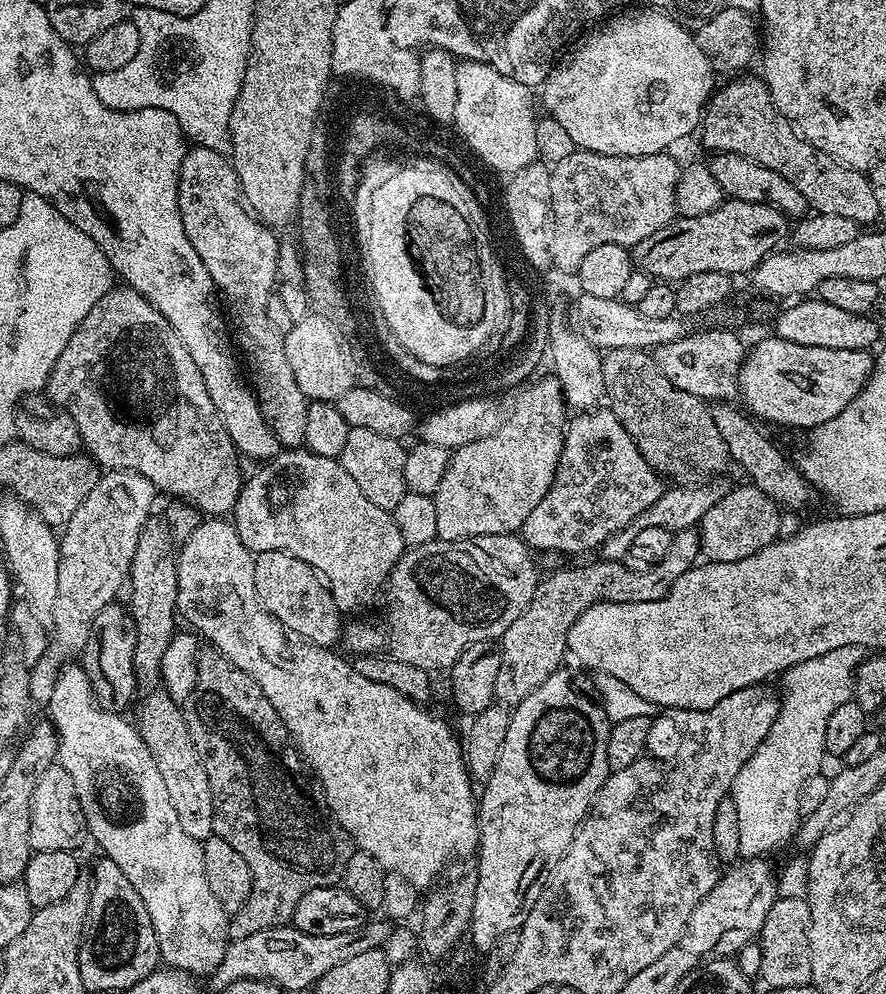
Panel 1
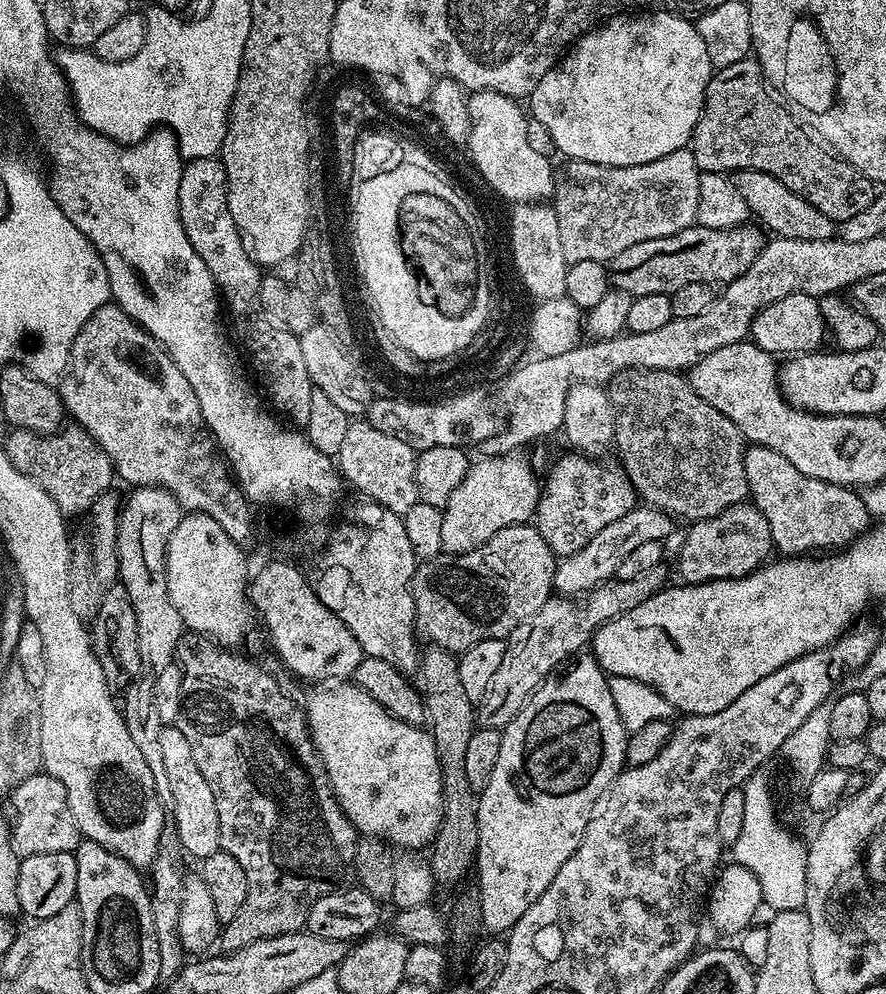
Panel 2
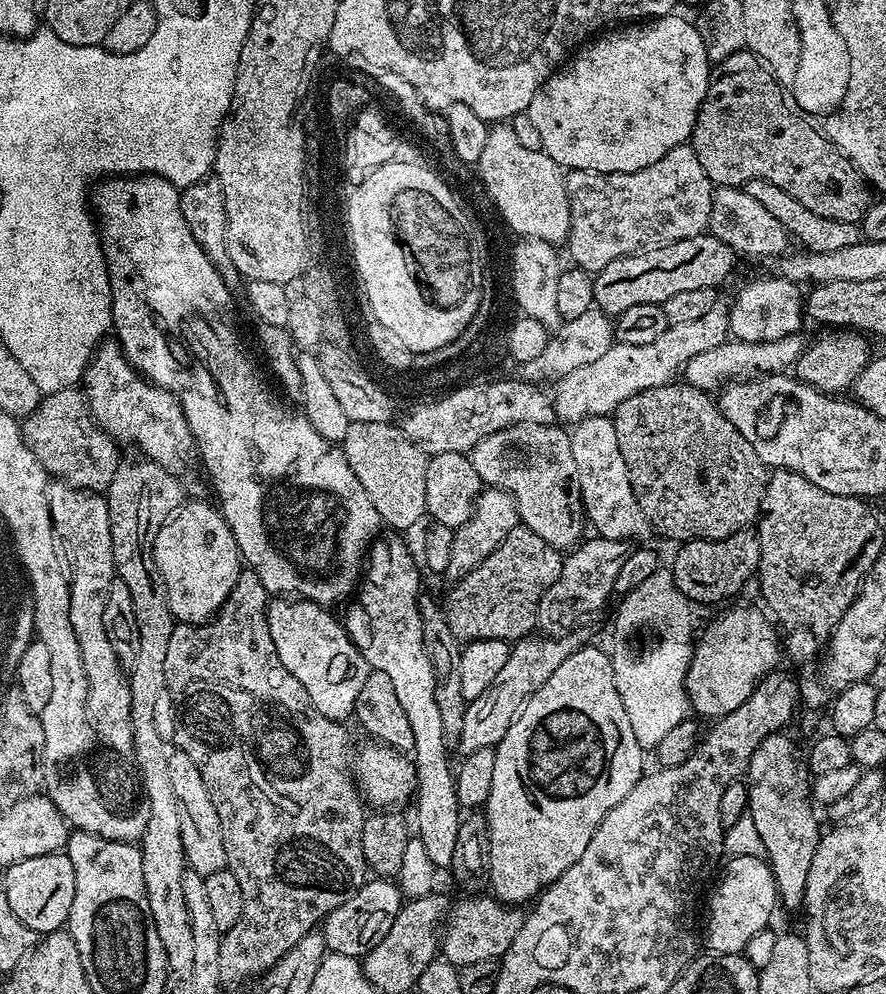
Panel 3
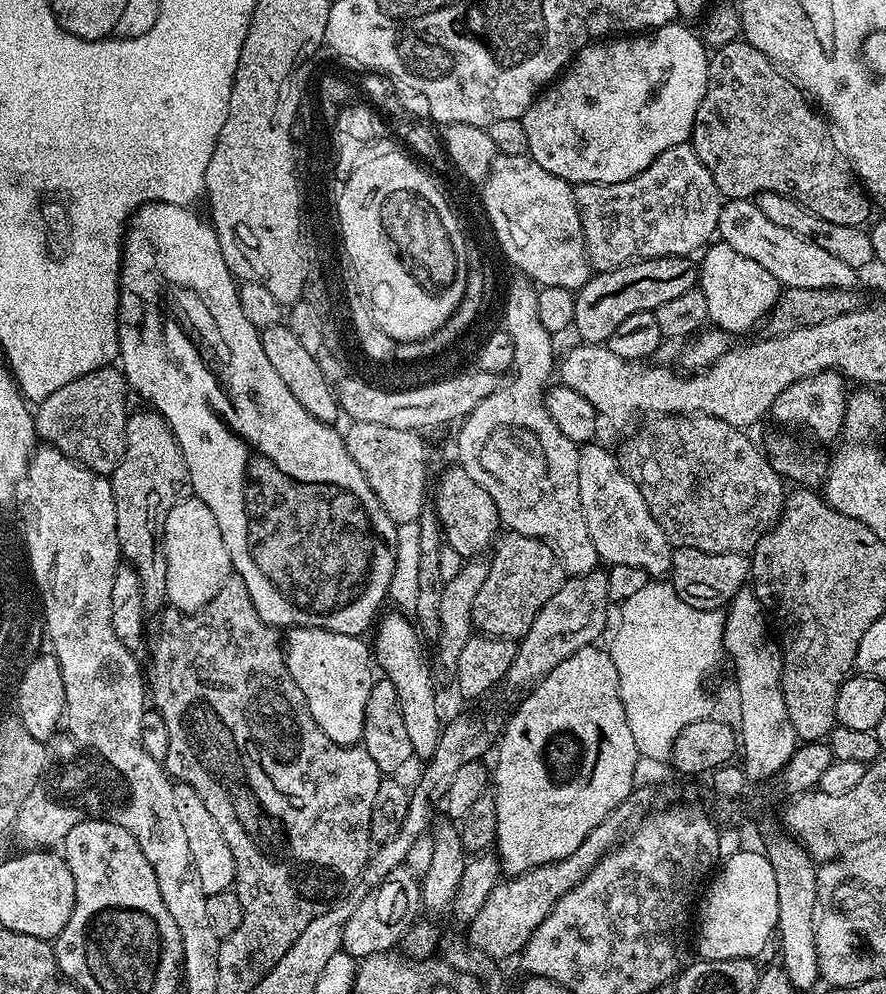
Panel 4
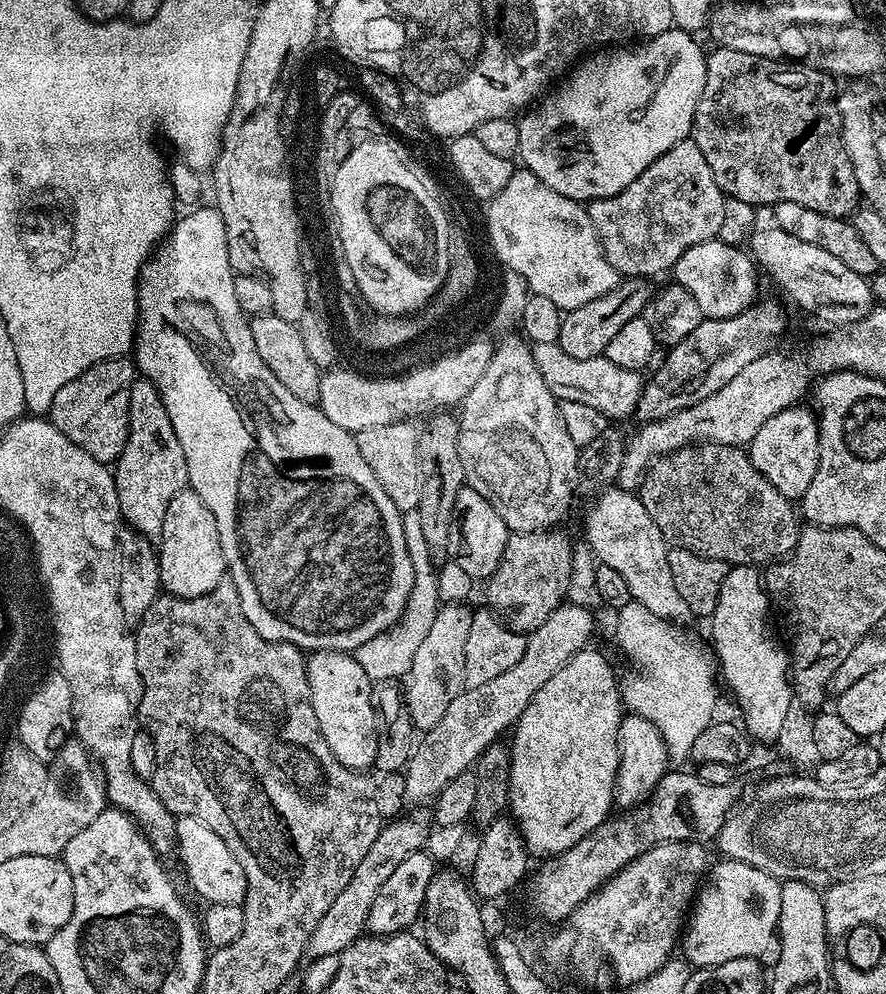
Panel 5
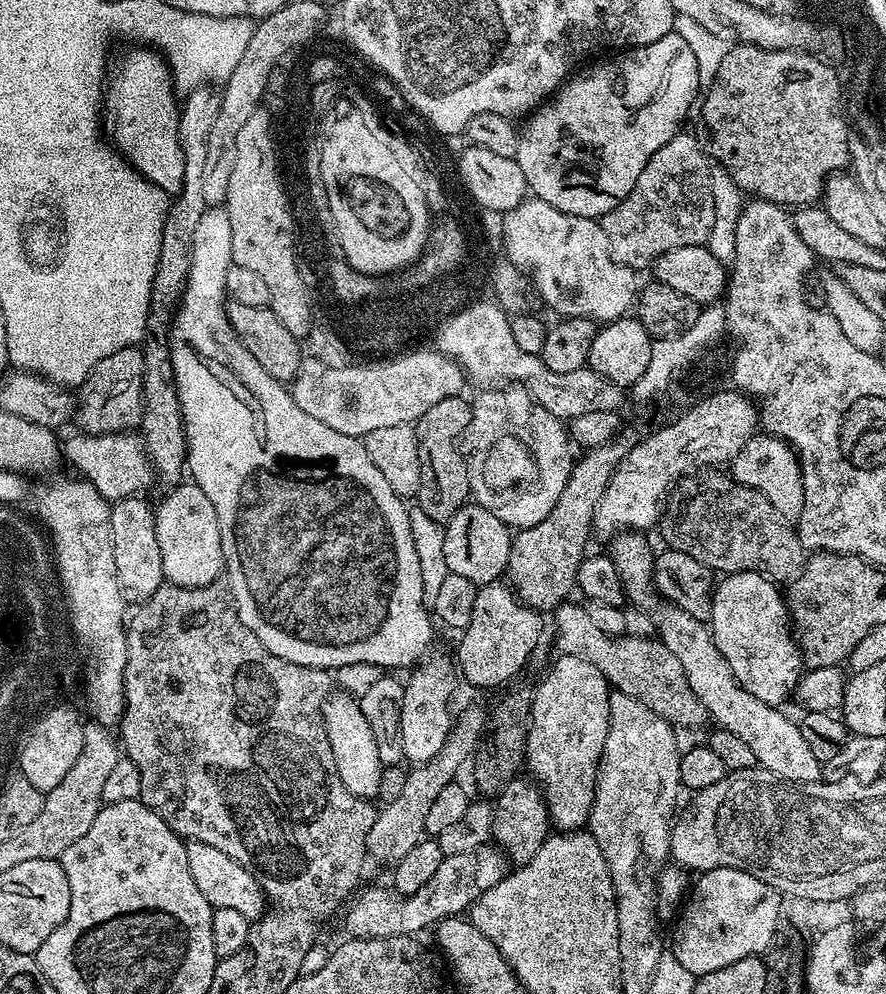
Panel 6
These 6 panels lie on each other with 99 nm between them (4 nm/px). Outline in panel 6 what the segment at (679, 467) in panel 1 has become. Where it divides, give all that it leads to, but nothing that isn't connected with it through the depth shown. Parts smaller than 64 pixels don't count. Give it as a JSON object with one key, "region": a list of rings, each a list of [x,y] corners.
{"region":[[[701,470],[695,474],[688,476],[679,481],[675,485],[674,491],[671,493],[670,499],[667,501],[666,507],[660,517],[658,532],[664,535],[664,544],[667,547],[678,550],[682,554],[690,554],[694,558],[698,558],[698,562],[702,562],[706,567],[711,568],[713,573],[727,574],[729,572],[757,572],[768,577],[773,582],[791,582],[796,580],[802,574],[804,569],[804,561],[806,559],[806,550],[800,541],[800,533],[789,521],[782,518],[782,514],[778,514],[778,510],[774,510],[774,506],[770,506],[770,502],[758,490],[754,490],[750,486],[742,486],[737,480],[733,480],[731,475],[724,470]]]}

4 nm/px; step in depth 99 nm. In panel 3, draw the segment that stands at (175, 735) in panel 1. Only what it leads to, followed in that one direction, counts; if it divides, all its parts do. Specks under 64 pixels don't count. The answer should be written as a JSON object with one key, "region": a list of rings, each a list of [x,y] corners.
{"region":[[[179,750],[169,751],[168,761],[174,798],[178,798],[180,803],[182,850],[187,867],[202,877],[225,871],[228,859],[222,846],[222,822],[218,822],[218,810],[214,810],[214,802],[210,802],[210,790],[206,790],[206,782],[202,782],[198,766],[194,766],[188,755]]]}

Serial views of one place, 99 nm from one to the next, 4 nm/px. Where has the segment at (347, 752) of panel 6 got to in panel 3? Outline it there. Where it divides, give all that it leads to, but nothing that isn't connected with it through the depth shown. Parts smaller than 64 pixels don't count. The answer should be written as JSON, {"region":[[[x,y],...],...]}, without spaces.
{"region":[[[276,598],[268,606],[268,625],[270,638],[274,640],[274,650],[278,650],[278,658],[282,658],[282,666],[302,682],[310,702],[324,715],[327,720],[344,722],[355,713],[358,690],[362,690],[362,682],[366,682],[369,666],[366,658],[354,646],[354,642],[344,631],[344,625],[339,619],[332,617],[329,609],[319,604],[309,604],[299,598]]]}

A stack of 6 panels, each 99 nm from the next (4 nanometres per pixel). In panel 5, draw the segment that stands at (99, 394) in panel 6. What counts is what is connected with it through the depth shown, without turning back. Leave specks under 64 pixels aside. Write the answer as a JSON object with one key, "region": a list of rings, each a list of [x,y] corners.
{"region":[[[131,359],[103,360],[90,370],[78,374],[74,382],[66,382],[54,402],[50,419],[74,446],[82,446],[90,458],[111,465],[122,454],[128,437],[128,415],[130,414],[130,386],[138,379],[138,369]]]}

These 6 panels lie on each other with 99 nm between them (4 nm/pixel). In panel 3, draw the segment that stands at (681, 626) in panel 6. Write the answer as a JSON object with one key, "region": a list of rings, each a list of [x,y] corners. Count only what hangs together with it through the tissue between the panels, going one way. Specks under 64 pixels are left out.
{"region":[[[587,416],[574,425],[570,435],[570,450],[574,454],[576,467],[574,484],[578,489],[583,515],[586,520],[588,515],[592,523],[592,532],[597,537],[623,542],[642,539],[650,532],[650,525],[646,514],[642,514],[642,506],[638,506],[638,498],[634,498],[630,474],[626,474],[626,462],[622,462],[622,450],[618,450],[618,434],[611,419],[608,416]]]}

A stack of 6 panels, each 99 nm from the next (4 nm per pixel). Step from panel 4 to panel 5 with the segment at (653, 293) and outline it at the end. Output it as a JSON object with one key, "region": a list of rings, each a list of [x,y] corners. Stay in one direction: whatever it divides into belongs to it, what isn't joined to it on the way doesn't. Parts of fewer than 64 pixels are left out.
{"region":[[[624,278],[621,279],[620,285],[610,290],[610,294],[602,294],[602,298],[594,298],[594,302],[586,302],[586,306],[578,306],[574,310],[564,312],[558,341],[562,350],[578,359],[603,356],[614,334],[618,334],[618,330],[622,330],[626,322],[643,313],[654,291],[653,285],[648,284],[651,283],[644,278]]]}

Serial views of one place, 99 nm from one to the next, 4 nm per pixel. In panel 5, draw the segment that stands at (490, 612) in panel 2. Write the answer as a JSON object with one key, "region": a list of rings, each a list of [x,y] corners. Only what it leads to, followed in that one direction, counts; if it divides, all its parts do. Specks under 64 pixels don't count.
{"region":[[[564,530],[511,533],[506,542],[506,550],[498,570],[494,570],[494,574],[489,576],[486,581],[489,600],[487,603],[490,605],[491,611],[502,614],[508,627],[516,629],[517,632],[527,634],[538,626],[542,626],[542,622],[546,622],[546,618],[550,618],[550,614],[554,614],[554,610],[558,610],[558,606],[565,603],[572,573],[574,540],[560,531]]]}

